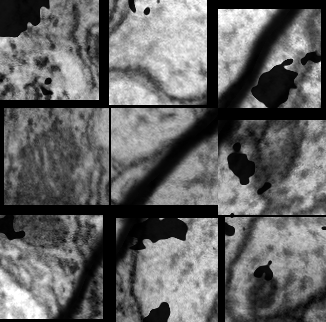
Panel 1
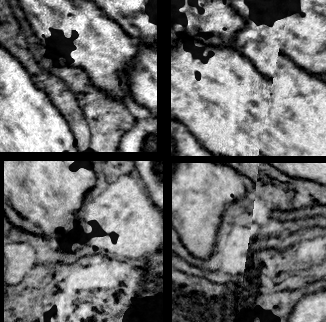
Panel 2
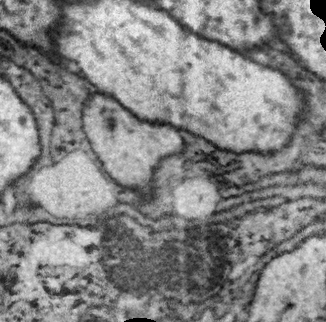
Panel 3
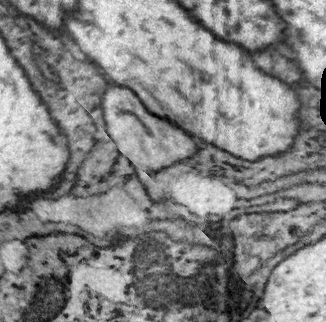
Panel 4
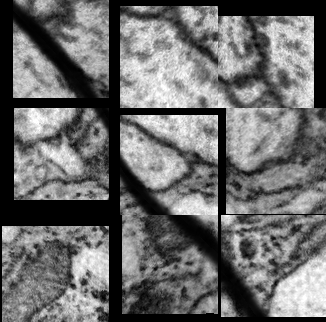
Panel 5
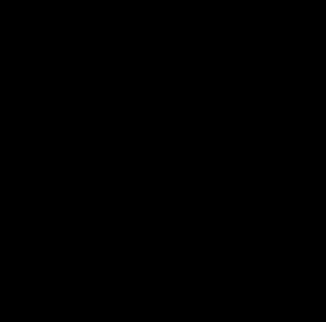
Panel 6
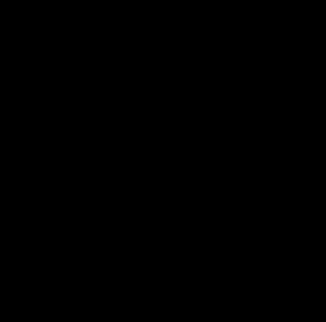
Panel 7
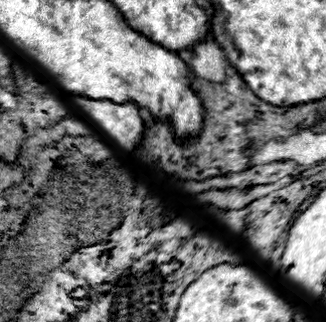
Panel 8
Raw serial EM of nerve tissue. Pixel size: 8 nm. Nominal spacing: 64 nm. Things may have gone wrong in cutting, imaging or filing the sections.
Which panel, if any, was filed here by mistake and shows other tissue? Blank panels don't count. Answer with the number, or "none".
none

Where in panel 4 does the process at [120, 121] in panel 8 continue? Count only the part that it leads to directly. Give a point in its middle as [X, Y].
[148, 144]

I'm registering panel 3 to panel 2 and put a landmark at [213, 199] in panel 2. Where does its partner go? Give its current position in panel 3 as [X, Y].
[159, 162]

